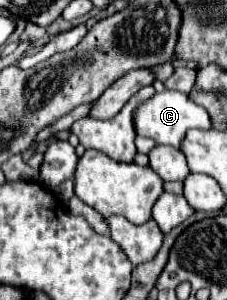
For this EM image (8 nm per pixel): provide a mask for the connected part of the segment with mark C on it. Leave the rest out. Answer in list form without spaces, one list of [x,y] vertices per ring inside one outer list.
[[[163,91],[163,93],[155,93],[133,111],[133,125],[135,125],[137,135],[151,137],[159,145],[179,147],[181,137],[185,137],[187,129],[209,129],[211,119],[209,119],[209,113],[201,105],[189,99],[189,95],[179,93],[179,91]]]

